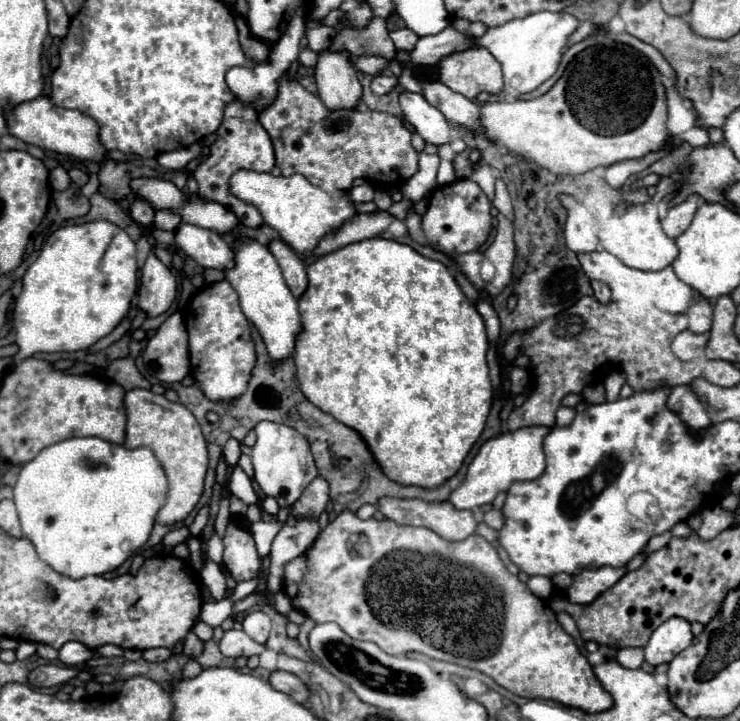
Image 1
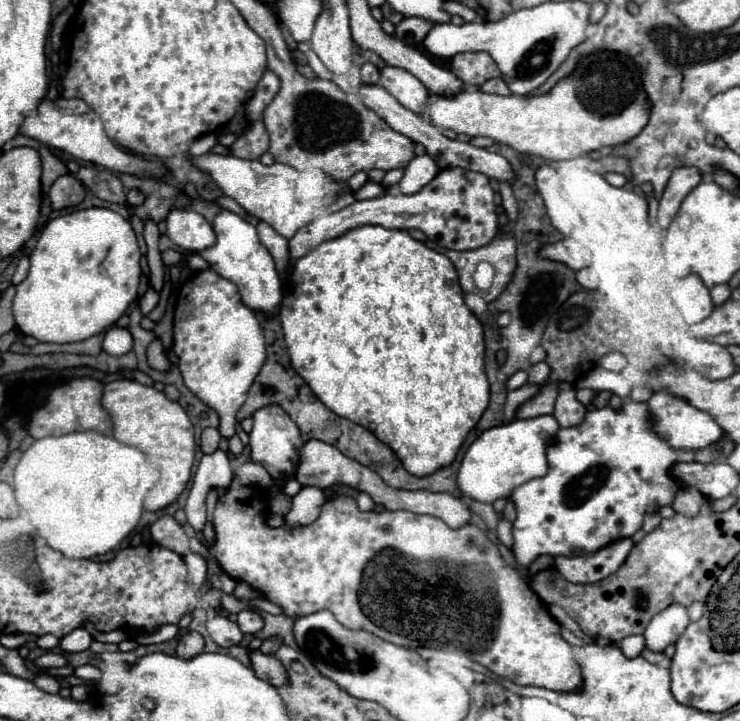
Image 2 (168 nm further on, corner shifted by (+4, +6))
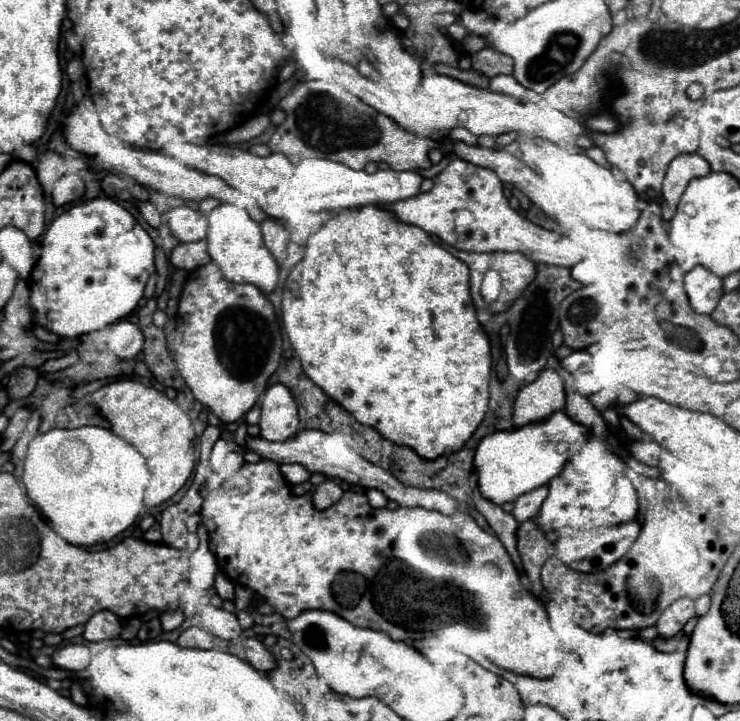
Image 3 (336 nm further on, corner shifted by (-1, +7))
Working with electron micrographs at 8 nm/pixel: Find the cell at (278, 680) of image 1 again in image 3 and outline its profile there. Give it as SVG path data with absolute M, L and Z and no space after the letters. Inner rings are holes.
M250 637L244 641L244 653L246 653L246 659L252 667L256 667L258 671L262 673L268 673L270 669L274 669L274 657L270 655L268 649L264 649L264 643L256 637Z

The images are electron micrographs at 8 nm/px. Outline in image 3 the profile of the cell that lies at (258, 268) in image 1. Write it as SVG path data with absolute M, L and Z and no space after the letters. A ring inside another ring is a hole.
M220 203L216 209L212 209L212 213L208 215L206 241L208 241L208 255L220 267L222 275L228 281L252 283L258 289L262 289L264 293L270 293L276 287L278 265L276 265L272 253L264 247L260 225L256 221L252 221L244 209L240 209L236 205L228 205L228 203Z

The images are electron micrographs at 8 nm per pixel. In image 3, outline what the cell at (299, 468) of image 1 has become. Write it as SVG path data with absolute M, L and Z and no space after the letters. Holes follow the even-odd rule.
M276 383L262 395L260 435L268 441L286 441L298 433L298 407L290 389Z

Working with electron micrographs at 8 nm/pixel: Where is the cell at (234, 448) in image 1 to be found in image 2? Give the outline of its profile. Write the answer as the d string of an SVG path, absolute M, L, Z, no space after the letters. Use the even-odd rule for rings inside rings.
M201 270L183 286L175 312L173 352L179 356L185 386L219 414L221 436L235 436L235 414L265 362L265 340L255 312L241 302L233 282L215 270Z

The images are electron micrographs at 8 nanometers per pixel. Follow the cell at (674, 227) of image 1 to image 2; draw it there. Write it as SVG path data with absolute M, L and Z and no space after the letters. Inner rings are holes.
M677 168L673 172L673 176L669 178L669 184L663 192L663 198L659 202L659 218L657 218L657 224L665 230L671 220L675 218L681 202L685 200L685 196L695 188L699 186L701 182L701 174L697 168Z

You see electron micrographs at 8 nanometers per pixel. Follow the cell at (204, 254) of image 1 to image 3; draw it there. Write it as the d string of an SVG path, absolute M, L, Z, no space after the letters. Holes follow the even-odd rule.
M182 205L168 213L168 225L172 235L182 243L192 243L206 239L208 233L208 219L206 215L198 213L196 209Z

